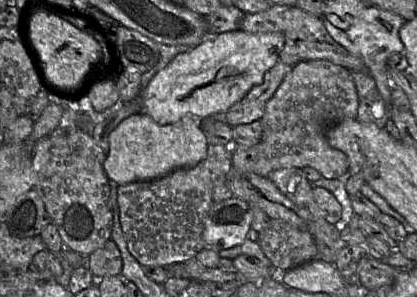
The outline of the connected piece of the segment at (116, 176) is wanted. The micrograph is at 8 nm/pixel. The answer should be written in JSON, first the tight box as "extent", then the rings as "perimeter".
{"extent":[103,112,208,185],"perimeter":[[[140,112],[133,114],[126,119],[124,119],[110,134],[109,134],[109,152],[106,155],[106,159],[104,161],[103,167],[104,171],[108,177],[109,180],[114,180],[118,185],[125,185],[128,183],[136,182],[136,181],[150,181],[150,180],[155,180],[162,178],[173,171],[177,169],[182,169],[182,168],[190,168],[198,163],[200,163],[202,160],[205,159],[207,155],[207,150],[208,150],[208,143],[206,140],[206,136],[201,129],[200,126],[200,121],[196,119],[195,117],[192,116],[184,116],[181,119],[179,119],[177,122],[172,123],[172,124],[167,124],[167,125],[161,125],[158,124],[156,121],[154,121],[150,116],[147,114]]]}

